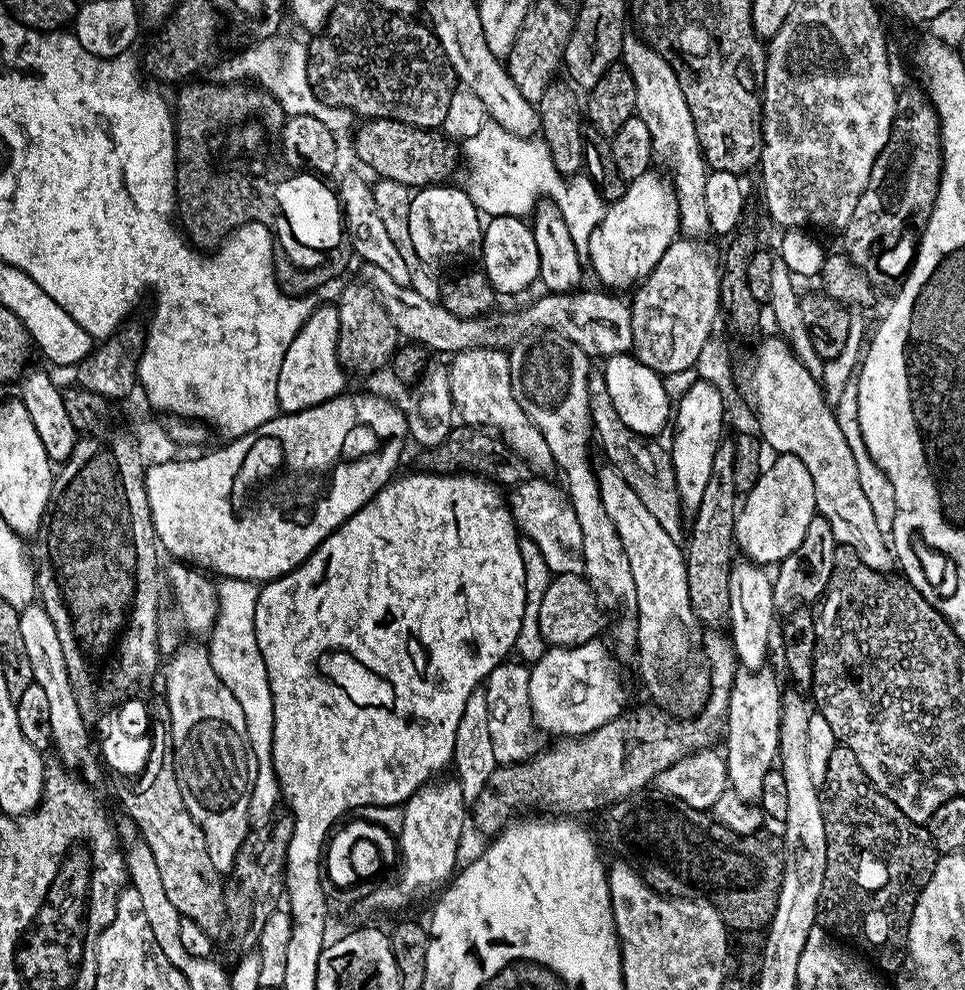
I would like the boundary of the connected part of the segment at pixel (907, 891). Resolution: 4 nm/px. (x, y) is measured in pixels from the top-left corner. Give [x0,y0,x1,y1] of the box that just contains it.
[819,746,938,973]

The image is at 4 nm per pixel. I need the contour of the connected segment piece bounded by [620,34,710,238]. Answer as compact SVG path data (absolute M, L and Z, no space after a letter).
M632 34L625 35L620 55L624 67L630 70L630 74L634 78L636 115L642 118L642 122L646 122L646 127L650 130L655 159L659 163L661 160L672 171L670 185L677 198L678 214L680 215L679 231L688 238L704 238L700 236L709 235L710 232L710 218L706 218L706 178L710 169L704 162L704 153L700 151L700 143L694 130L694 118L690 118L690 106L686 106L682 86L678 86L678 78L674 74L670 62L666 62L666 58L662 58L662 54L654 51L645 40Z

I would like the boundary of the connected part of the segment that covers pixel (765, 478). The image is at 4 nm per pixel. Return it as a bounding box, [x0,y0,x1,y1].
[735,454,818,566]

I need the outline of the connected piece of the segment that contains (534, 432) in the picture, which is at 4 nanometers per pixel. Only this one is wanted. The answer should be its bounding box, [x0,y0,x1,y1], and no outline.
[448,348,557,473]

